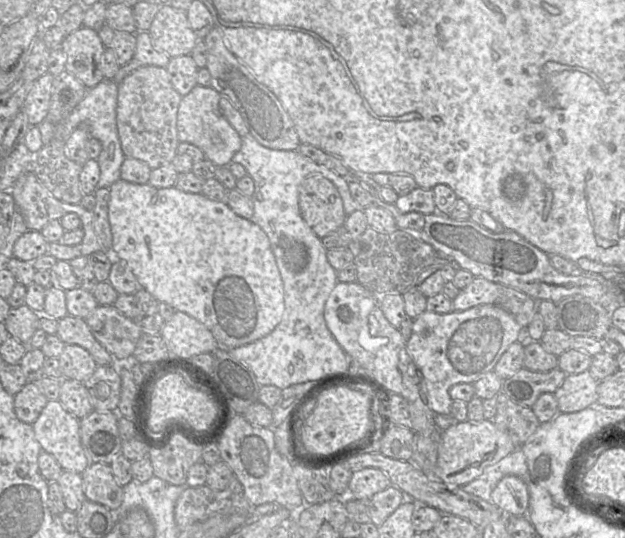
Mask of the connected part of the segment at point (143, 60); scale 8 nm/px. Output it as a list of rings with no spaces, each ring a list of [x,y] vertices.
[[[148,31],[136,32],[136,49],[129,63],[120,67],[114,82],[118,85],[126,76],[142,66],[164,67],[168,65],[171,57],[155,49]]]

